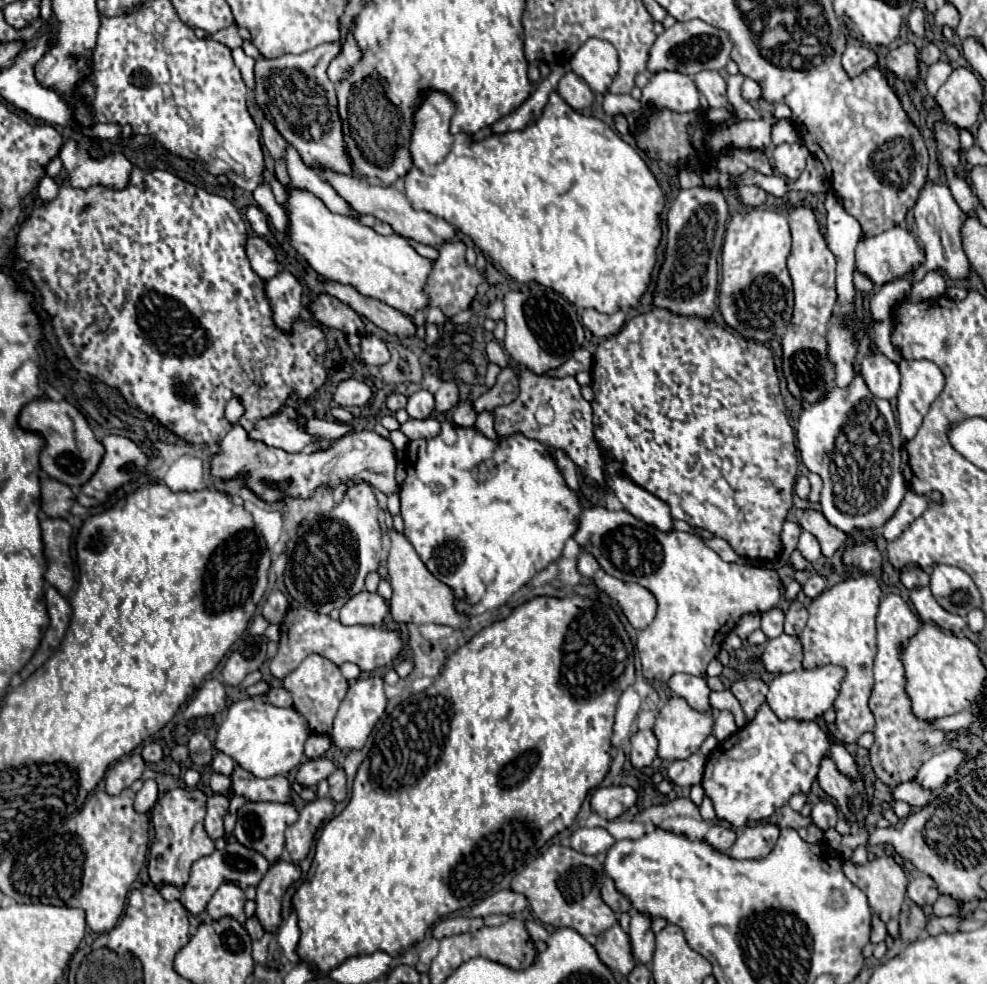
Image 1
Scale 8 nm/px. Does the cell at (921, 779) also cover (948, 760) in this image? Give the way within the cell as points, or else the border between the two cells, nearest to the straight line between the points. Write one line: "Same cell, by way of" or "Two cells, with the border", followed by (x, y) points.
Same cell, by way of (920, 777), (933, 766)

